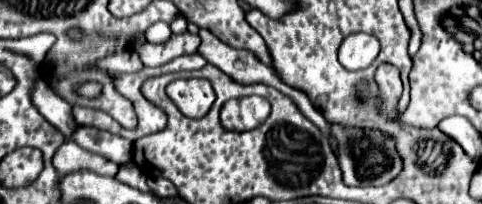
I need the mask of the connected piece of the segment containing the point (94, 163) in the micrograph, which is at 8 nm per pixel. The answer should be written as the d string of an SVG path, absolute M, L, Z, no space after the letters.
M66 141L64 145L60 145L60 149L54 153L52 163L60 175L66 175L70 171L78 171L82 167L92 169L98 175L108 175L108 177L116 177L116 173L118 173L116 163L78 147L74 141Z

